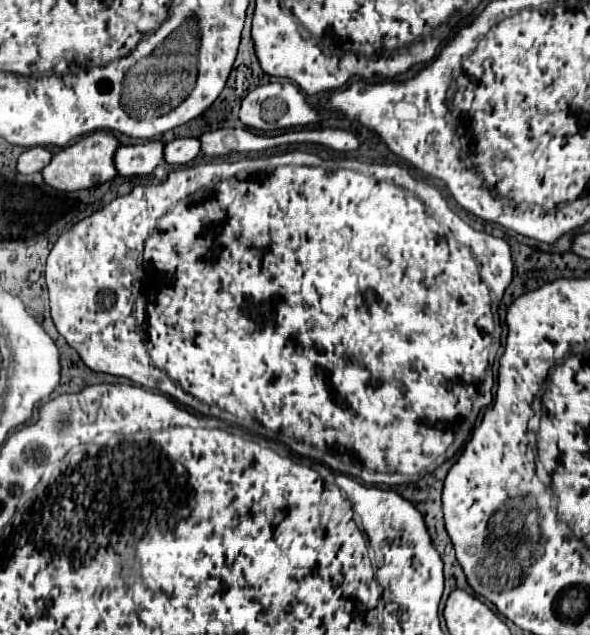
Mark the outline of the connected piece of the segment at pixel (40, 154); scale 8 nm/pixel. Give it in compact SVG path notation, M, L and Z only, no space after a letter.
M31 147L19 157L17 169L21 173L39 173L51 161L51 157L53 157L53 153L45 147Z

